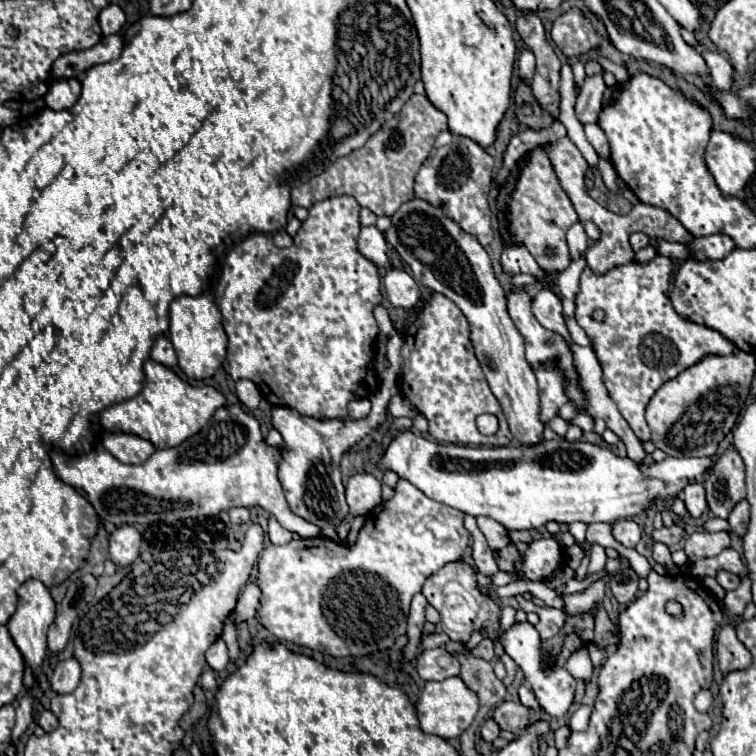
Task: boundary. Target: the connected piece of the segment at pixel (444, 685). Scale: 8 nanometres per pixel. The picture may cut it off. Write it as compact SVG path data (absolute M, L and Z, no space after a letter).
M459 676L447 678L443 682L425 682L425 688L417 702L417 716L421 722L421 730L427 734L441 736L445 740L461 736L461 732L471 726L477 710L479 710L477 694L471 688L467 688Z

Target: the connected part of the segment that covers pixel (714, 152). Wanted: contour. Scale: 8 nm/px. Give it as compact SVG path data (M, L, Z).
M711 132L705 164L723 196L737 196L755 172L755 148L733 134Z

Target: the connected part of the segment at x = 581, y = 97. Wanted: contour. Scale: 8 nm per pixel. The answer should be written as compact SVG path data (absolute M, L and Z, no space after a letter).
M603 72L595 76L587 76L585 84L581 86L577 94L577 104L575 104L575 114L581 124L593 124L599 118L599 112L603 108L601 98L605 92L605 82L603 82Z

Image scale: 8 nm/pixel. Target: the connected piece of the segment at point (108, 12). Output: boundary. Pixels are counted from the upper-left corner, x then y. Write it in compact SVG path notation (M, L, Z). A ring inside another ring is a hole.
M109 4L107 8L101 10L99 14L99 26L103 30L103 36L117 34L125 24L125 14L117 4Z

